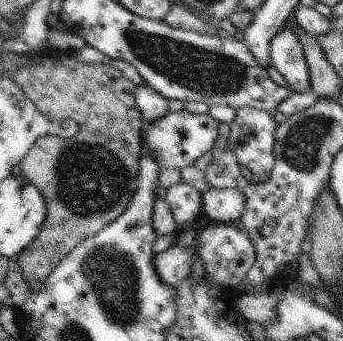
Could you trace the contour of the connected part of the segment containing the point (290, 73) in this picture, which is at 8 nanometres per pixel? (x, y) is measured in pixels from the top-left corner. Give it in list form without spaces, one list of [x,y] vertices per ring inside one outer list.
[[[289,23],[271,40],[269,52],[271,67],[285,78],[286,86],[295,90],[295,93],[301,93],[310,89],[310,72],[303,46],[295,34],[297,27],[294,23]]]

